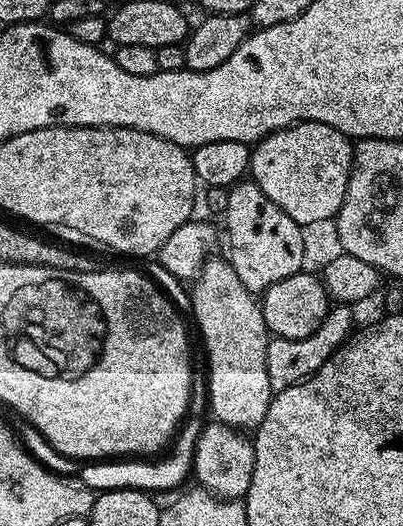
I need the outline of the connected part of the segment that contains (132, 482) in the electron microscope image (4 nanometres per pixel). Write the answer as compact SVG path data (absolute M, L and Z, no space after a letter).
M195 372L191 376L190 403L187 415L170 447L171 455L165 454L153 459L114 459L111 461L98 461L86 463L82 471L79 470L78 478L88 488L96 493L108 490L134 489L142 492L157 493L156 491L177 490L186 477L189 478L193 470L195 443L204 428L202 415L208 409L208 381L205 374Z

